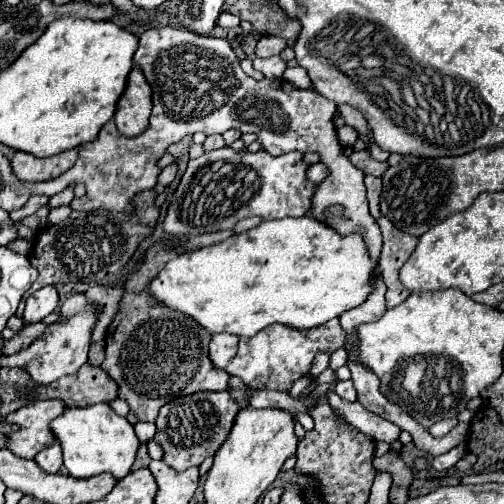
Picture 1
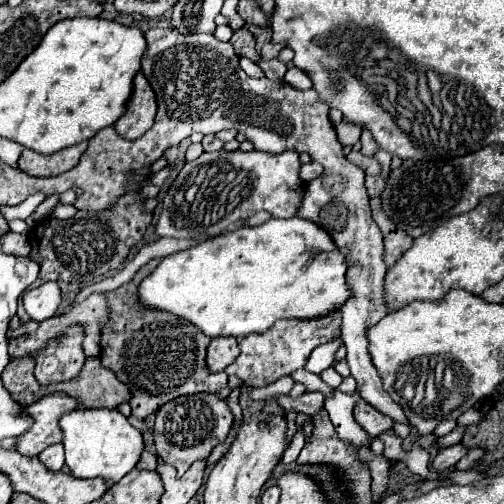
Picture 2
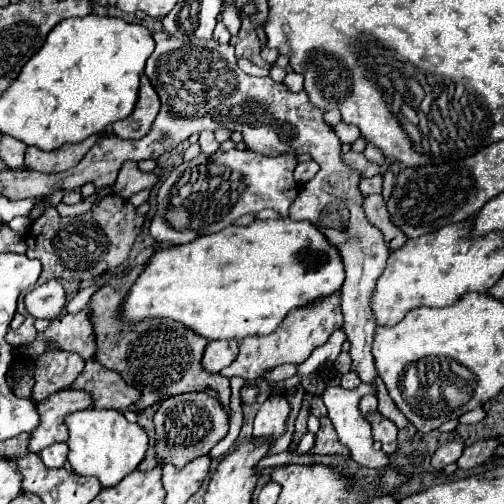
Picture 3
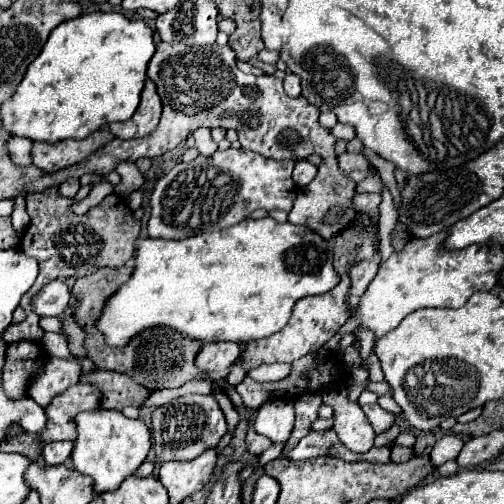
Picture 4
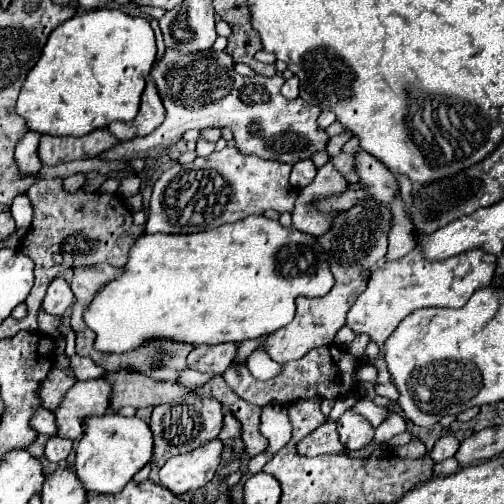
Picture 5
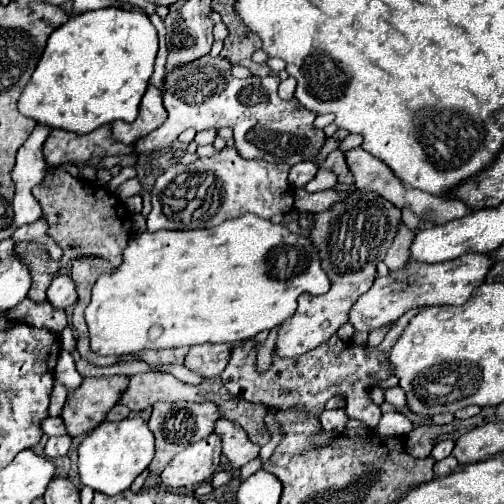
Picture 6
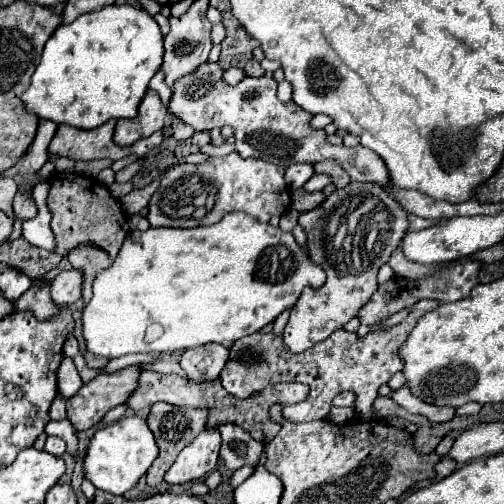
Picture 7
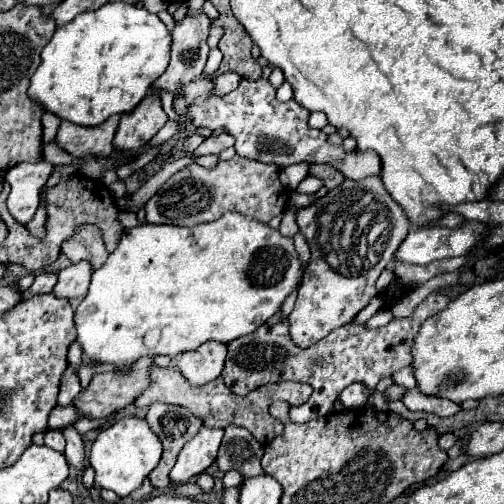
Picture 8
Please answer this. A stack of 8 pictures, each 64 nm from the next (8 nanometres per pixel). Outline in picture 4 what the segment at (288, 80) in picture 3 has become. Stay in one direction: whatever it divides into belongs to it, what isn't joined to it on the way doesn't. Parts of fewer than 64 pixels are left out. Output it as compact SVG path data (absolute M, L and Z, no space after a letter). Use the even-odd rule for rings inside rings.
M286 74L284 90L288 96L300 96L300 78L296 74Z

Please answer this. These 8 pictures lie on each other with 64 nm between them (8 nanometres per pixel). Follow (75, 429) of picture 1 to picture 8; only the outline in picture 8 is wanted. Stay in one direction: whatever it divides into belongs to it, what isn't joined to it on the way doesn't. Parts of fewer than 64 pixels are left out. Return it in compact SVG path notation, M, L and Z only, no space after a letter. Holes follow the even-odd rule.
M120 418L106 430L102 430L90 448L90 466L94 468L94 484L116 492L120 498L140 488L142 480L156 468L162 456L162 444L142 418Z

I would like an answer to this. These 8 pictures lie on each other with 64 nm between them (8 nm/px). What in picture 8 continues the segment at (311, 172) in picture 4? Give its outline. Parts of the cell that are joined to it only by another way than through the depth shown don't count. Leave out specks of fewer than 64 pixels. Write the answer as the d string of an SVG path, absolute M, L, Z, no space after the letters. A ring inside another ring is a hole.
M294 164L294 166L286 166L280 170L280 180L286 188L296 190L298 184L308 176L308 164Z

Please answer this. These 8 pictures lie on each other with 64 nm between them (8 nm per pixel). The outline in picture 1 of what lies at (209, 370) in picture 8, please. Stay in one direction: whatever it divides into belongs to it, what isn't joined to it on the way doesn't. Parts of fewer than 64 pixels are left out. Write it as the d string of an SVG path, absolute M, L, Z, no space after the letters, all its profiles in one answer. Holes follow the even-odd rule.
M220 332L214 334L210 340L210 360L216 364L216 368L226 368L226 364L236 356L238 352L238 336Z

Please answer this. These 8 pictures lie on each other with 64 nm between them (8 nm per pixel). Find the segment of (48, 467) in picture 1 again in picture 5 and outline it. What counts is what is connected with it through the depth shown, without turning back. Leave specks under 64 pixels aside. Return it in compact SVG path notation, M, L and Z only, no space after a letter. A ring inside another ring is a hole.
M52 436L52 438L48 440L48 444L46 444L44 456L46 456L48 462L56 462L56 464L58 464L58 462L62 462L62 460L68 458L70 450L72 450L72 440Z

